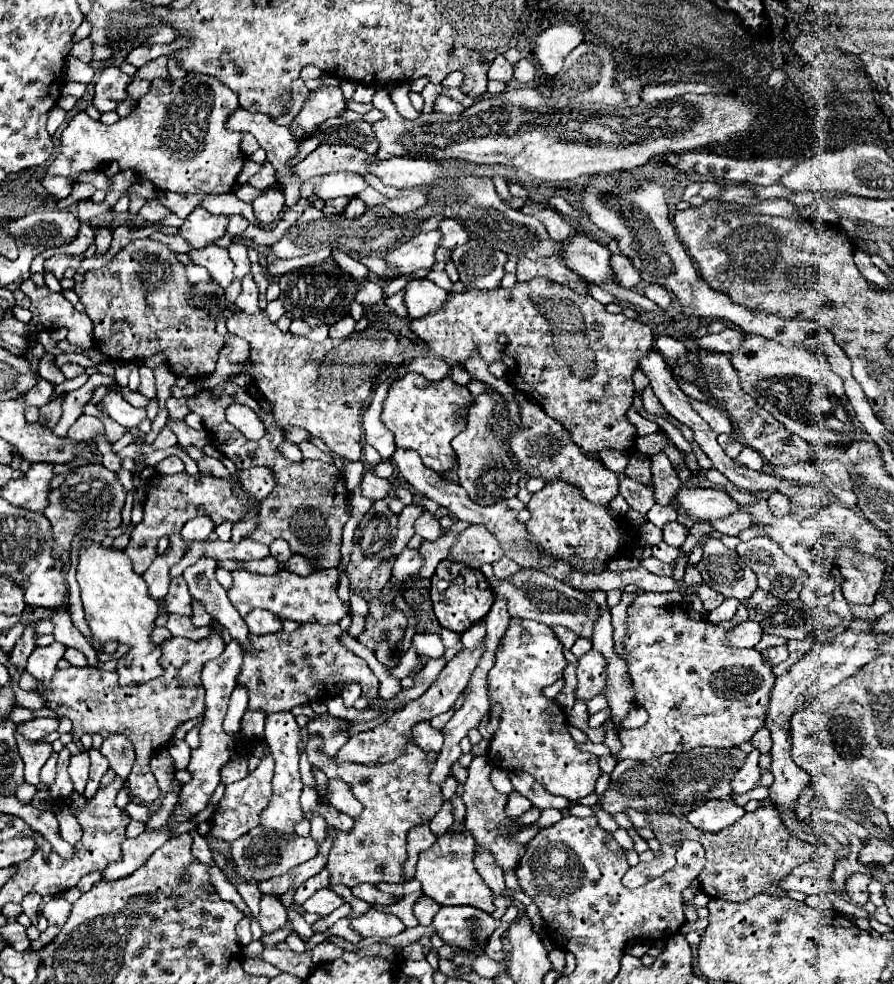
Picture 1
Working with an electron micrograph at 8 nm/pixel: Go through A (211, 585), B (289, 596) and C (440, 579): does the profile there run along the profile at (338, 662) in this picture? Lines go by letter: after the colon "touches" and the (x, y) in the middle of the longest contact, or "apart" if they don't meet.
A: touches (249, 641)
B: touches (318, 622)
C: apart

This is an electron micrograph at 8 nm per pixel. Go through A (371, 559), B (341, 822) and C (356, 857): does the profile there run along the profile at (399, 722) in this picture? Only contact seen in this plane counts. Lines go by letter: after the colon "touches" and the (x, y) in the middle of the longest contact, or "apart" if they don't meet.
A: apart
B: apart
C: touches (375, 763)

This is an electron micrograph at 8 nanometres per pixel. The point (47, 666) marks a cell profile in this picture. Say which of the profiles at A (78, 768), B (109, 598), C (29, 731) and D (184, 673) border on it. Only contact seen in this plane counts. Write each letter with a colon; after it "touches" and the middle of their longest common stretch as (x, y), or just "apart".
A: apart
B: apart
C: apart
D: touches (50, 680)

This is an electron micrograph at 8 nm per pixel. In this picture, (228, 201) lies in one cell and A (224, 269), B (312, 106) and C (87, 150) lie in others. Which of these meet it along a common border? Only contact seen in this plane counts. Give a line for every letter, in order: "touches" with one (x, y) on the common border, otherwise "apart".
A: apart
B: apart
C: touches (220, 193)

